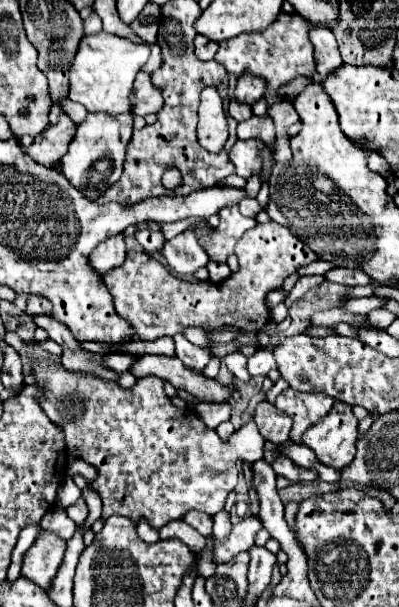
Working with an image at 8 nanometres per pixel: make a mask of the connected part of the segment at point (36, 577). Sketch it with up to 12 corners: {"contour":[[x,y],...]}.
{"contour":[[40,531],[22,575],[42,589],[64,557],[54,531]]}

